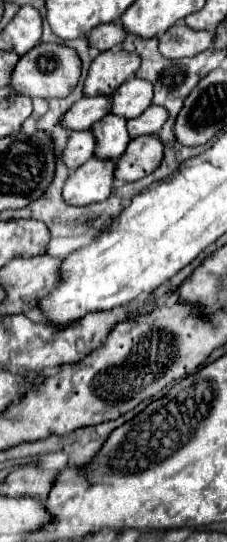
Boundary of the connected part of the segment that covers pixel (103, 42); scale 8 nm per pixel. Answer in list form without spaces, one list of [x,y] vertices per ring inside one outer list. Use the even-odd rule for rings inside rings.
[[[108,22],[108,24],[100,24],[98,28],[94,28],[88,36],[90,40],[90,46],[94,46],[96,50],[104,52],[104,50],[110,50],[114,46],[120,46],[126,38],[128,32],[122,28],[120,22]]]

